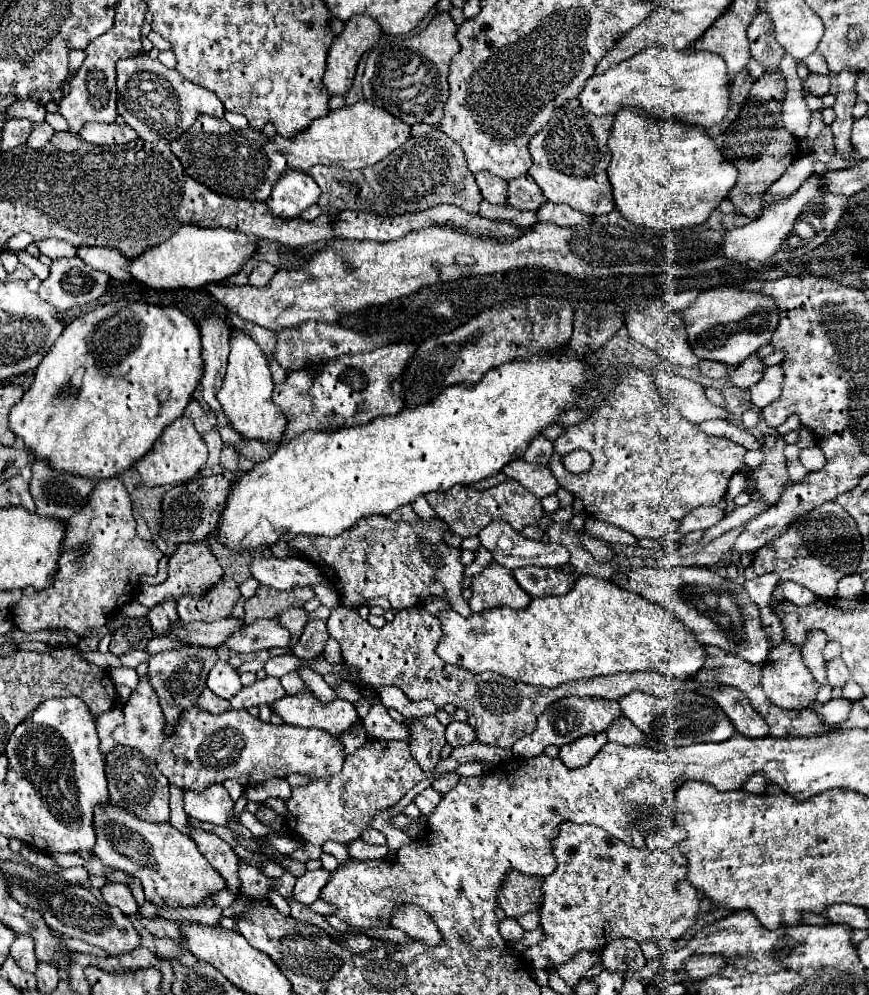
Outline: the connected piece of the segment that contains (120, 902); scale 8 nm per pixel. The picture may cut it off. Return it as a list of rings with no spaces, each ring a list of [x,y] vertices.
[[[111,883],[111,885],[103,885],[101,887],[101,895],[103,901],[111,907],[119,907],[125,915],[135,915],[139,911],[137,901],[133,899],[131,891],[127,885],[123,883]]]

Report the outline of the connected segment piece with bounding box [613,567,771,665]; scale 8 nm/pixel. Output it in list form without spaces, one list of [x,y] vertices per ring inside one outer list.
[[[707,567],[625,569],[623,573],[617,573],[613,581],[651,603],[671,607],[689,633],[693,633],[703,645],[715,645],[727,655],[741,657],[751,665],[763,665],[771,651],[771,639],[759,617],[761,609],[755,603],[745,603],[745,589],[741,585]]]

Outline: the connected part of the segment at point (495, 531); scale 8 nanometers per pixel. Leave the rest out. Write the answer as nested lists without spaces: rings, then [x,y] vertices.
[[[493,521],[487,525],[479,539],[481,545],[493,553],[493,559],[507,569],[525,565],[561,567],[569,561],[569,551],[563,545],[525,539],[519,531],[503,521]]]

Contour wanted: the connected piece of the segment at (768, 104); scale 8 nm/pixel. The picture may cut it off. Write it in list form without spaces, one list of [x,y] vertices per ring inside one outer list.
[[[781,71],[765,73],[761,79],[755,81],[749,99],[743,105],[743,117],[739,111],[731,127],[715,139],[715,145],[725,155],[725,159],[729,159],[739,169],[739,181],[729,193],[729,199],[739,215],[759,217],[763,211],[761,201],[765,197],[767,187],[771,187],[799,155],[799,139],[791,135],[781,121],[783,99],[785,79]]]

